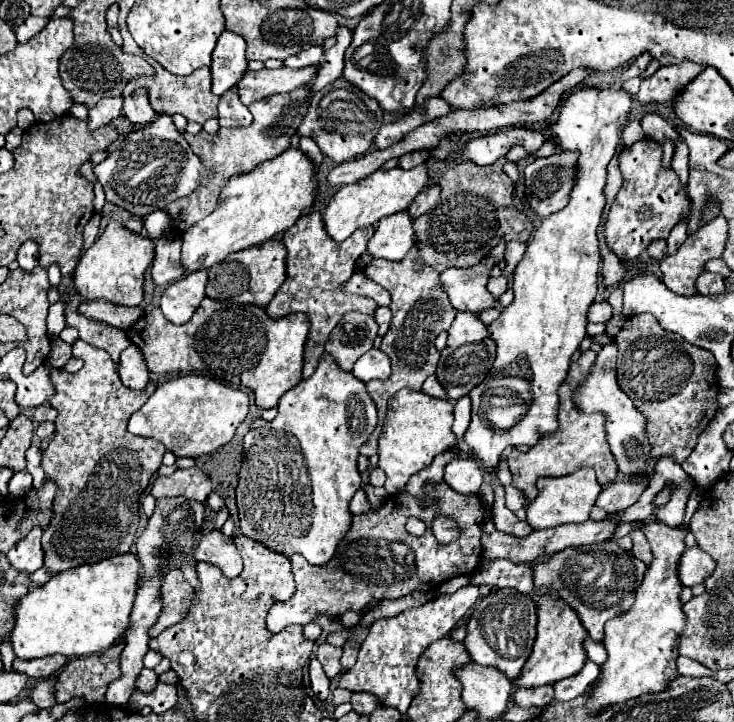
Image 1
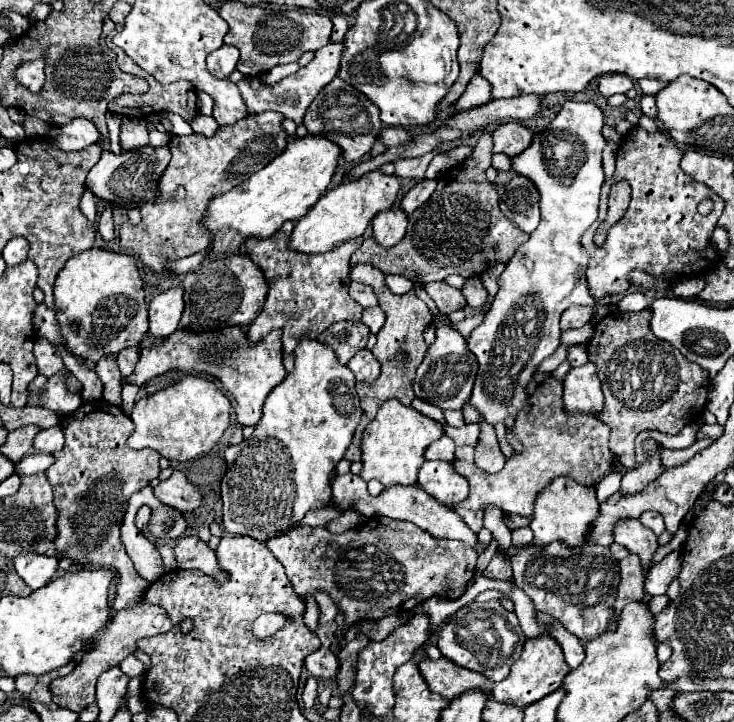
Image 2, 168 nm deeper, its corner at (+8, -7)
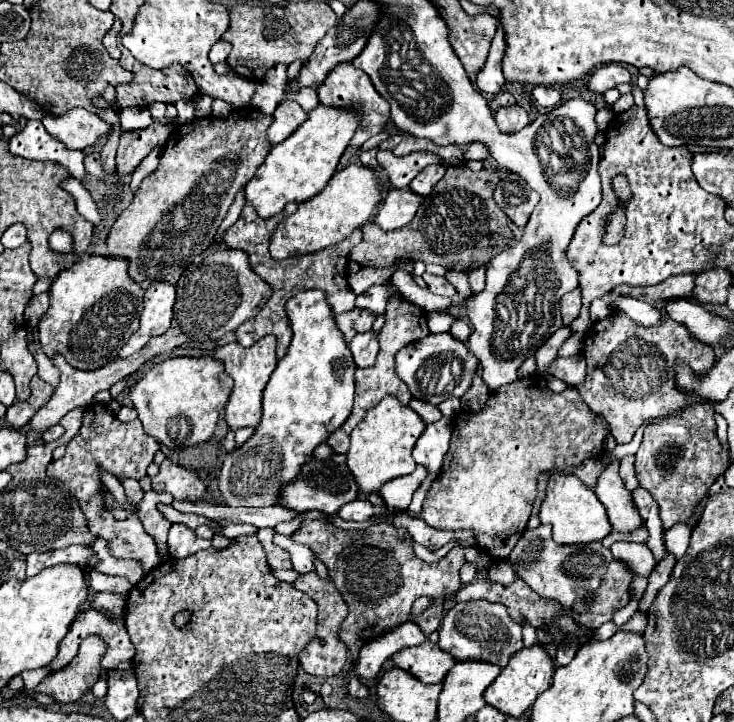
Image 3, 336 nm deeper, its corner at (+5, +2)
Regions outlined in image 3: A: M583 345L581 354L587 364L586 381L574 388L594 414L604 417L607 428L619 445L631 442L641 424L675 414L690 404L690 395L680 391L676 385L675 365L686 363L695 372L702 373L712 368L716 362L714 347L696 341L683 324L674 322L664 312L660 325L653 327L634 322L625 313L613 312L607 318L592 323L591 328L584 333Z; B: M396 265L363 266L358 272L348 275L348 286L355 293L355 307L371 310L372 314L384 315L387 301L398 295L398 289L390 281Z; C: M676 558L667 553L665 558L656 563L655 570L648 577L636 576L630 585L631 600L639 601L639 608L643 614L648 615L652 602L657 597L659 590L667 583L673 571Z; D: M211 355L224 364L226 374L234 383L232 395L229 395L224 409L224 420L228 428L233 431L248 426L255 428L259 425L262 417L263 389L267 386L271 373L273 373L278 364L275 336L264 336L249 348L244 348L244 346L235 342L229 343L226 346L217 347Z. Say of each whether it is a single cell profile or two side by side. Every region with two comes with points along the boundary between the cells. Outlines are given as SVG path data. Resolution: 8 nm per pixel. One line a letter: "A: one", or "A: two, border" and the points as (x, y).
A: one
B: two, border (389, 281), (373, 284), (363, 293), (356, 295)
C: two, border (648, 577), (646, 587), (638, 600)
D: one

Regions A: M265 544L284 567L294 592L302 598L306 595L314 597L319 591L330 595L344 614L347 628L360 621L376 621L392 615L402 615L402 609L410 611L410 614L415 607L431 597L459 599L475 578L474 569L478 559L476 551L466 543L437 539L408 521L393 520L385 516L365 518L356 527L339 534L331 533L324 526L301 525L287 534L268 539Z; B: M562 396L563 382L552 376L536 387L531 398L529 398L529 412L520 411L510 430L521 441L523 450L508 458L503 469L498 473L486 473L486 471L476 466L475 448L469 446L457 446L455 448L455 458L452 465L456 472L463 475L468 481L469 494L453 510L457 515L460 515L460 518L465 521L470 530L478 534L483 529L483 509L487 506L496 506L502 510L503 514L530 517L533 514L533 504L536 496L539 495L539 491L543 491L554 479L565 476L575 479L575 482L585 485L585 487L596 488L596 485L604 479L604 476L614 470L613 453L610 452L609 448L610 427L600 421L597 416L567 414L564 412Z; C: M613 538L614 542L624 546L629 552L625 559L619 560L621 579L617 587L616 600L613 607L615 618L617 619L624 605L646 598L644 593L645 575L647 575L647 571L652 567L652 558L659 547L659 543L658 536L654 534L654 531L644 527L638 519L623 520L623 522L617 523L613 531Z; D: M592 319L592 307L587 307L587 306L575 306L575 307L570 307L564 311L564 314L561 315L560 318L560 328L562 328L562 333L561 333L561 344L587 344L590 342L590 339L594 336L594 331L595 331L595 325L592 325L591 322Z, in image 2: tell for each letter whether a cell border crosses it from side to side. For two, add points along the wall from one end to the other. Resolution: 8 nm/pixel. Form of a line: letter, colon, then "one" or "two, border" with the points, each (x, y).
A: one
B: one
C: two, border (629, 552), (635, 552), (639, 556), (641, 567), (646, 572)
D: two, border (591, 322), (581, 327), (563, 330)

